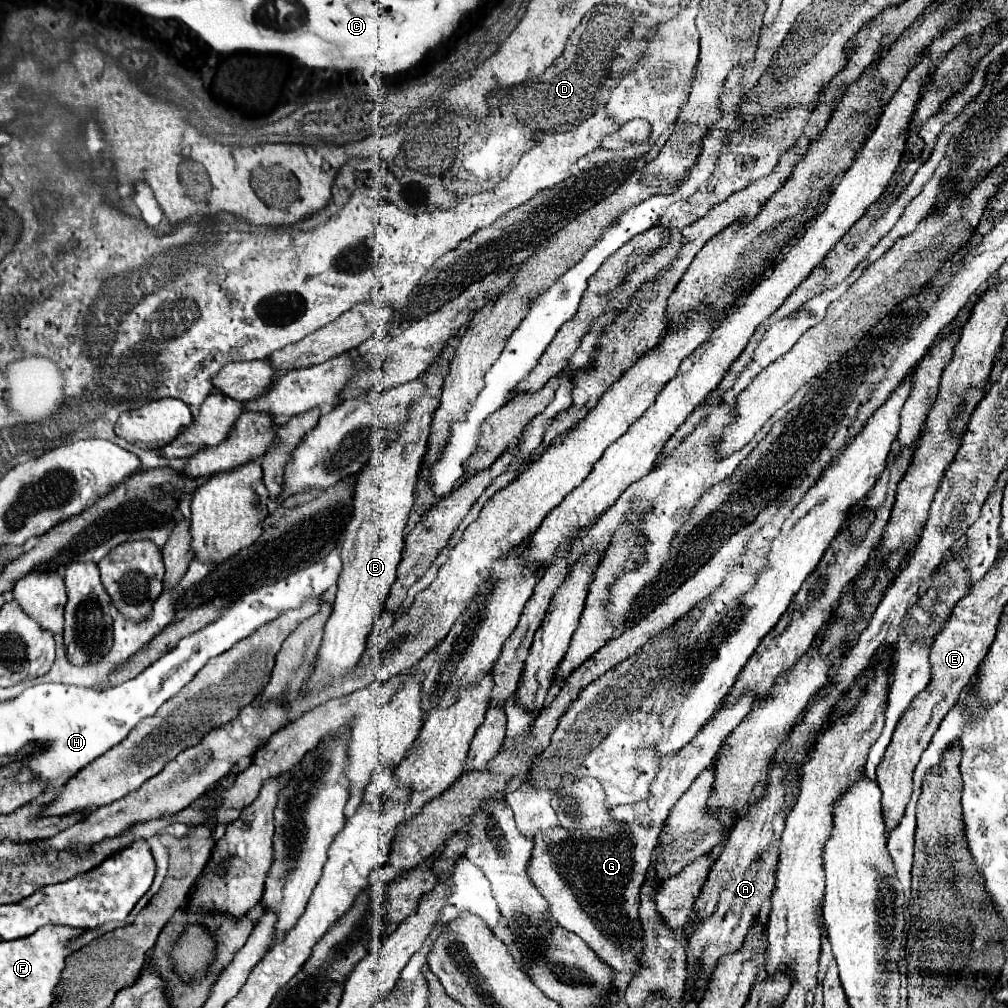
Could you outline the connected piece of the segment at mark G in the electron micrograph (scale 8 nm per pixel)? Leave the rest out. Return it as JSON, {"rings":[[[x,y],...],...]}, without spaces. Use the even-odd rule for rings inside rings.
{"rings":[[[751,693],[741,697],[735,705],[719,711],[681,751],[661,759],[661,771],[651,785],[651,795],[641,803],[611,809],[615,821],[607,829],[567,831],[555,827],[535,837],[529,873],[549,901],[553,919],[563,929],[579,935],[615,971],[635,975],[641,969],[643,929],[639,919],[639,891],[671,807],[691,787],[693,779],[711,765],[727,733],[743,721],[753,705],[755,699]]]}

